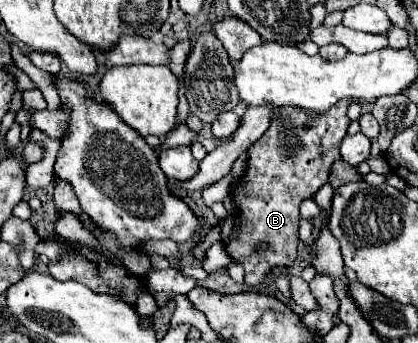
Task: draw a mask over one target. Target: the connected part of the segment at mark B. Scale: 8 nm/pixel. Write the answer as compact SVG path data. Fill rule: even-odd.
M339 101L335 103L327 113L317 115L311 119L309 131L317 133L319 145L297 145L297 109L295 107L281 107L281 121L271 121L271 127L267 129L267 133L255 141L255 145L251 145L249 149L249 163L247 163L247 171L245 175L231 187L231 195L235 199L235 207L239 209L237 219L241 223L241 237L235 241L227 243L227 251L233 259L239 259L245 267L245 283L249 285L257 285L263 281L263 275L271 269L271 267L283 267L283 265L291 265L297 257L297 245L299 245L299 205L303 199L313 197L321 185L327 183L329 177L329 167L331 163L335 163L339 159L339 145L341 139L347 135L347 127L349 127L349 117L347 117L347 107L351 101ZM259 241L267 241L269 249L265 249L263 253L255 253L255 245Z

